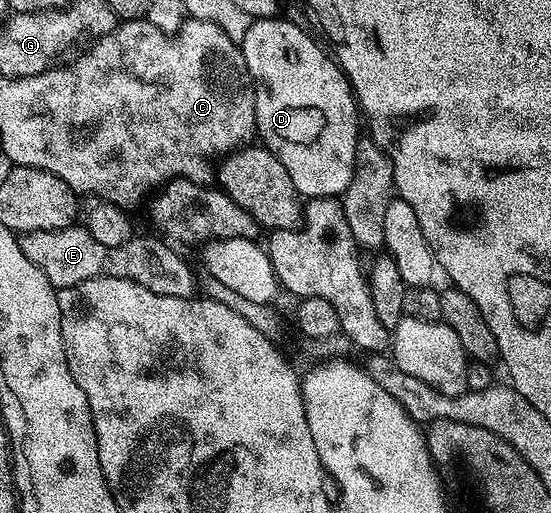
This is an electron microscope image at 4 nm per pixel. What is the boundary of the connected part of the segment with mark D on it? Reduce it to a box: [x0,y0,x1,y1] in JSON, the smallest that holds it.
[239,16,359,199]

